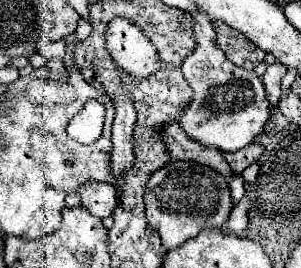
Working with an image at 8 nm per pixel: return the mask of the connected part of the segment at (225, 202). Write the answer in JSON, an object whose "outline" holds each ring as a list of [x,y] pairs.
{"outline":[[[173,160],[151,174],[145,192],[145,214],[149,228],[157,230],[165,250],[195,238],[203,228],[221,228],[233,208],[227,180],[209,166],[193,160]]]}

